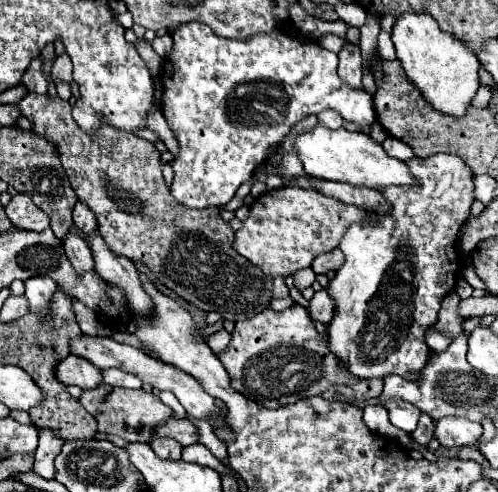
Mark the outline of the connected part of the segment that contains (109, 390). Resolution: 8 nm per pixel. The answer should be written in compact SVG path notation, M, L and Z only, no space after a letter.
M102 385L98 389L82 391L82 393L84 395L78 401L82 403L82 407L88 413L92 413L96 417L98 431L118 435L126 441L148 443L152 439L154 429L174 417L174 411L168 405L164 405L160 401L160 397L156 397L154 393L144 391L144 389L124 389L124 387L116 389L116 387L110 387L110 385Z

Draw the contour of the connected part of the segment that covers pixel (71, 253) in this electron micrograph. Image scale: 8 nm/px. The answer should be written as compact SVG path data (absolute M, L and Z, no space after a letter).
M70 231L64 237L64 249L66 249L66 255L74 263L74 267L76 267L78 273L88 271L88 269L94 267L92 253L90 253L90 247L88 247L86 239L82 235L78 235L76 231Z

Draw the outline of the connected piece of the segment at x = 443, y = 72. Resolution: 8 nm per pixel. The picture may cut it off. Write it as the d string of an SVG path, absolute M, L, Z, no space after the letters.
M428 13L400 15L392 27L392 41L408 79L416 83L416 87L432 103L432 107L446 115L462 117L480 87L480 61L476 53L470 51L470 47L456 35L444 33L438 27L436 19L432 19L432 15Z

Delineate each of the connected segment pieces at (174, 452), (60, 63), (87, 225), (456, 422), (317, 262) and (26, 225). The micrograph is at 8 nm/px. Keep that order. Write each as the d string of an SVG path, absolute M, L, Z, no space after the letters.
M154 437L150 441L150 447L162 459L180 459L180 453L182 453L182 447L170 437Z
M66 53L56 58L54 66L51 72L51 79L54 83L58 81L64 81L65 83L71 84L73 81L73 65L71 59Z
M76 203L74 207L74 225L84 231L86 235L90 235L92 231L96 231L96 215L90 207L86 207L86 203Z
M442 417L436 421L434 439L444 447L474 445L482 437L482 425L464 417Z
M334 249L334 251L326 253L326 255L318 255L314 259L314 263L312 263L312 269L314 269L316 275L320 275L320 273L336 271L340 265L342 265L342 251Z
M16 193L12 201L4 207L8 219L20 227L20 229L30 229L30 231L44 231L48 227L48 215L34 205L30 195Z

